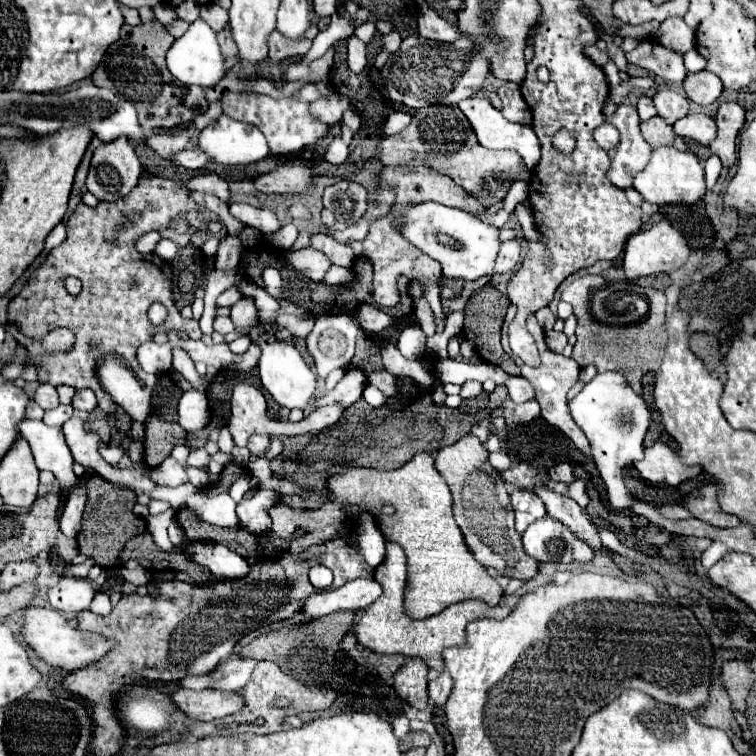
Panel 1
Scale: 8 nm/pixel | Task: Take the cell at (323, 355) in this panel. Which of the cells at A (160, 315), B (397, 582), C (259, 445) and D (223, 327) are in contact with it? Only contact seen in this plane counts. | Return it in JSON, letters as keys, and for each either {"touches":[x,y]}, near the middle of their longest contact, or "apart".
{"A":"apart","B":"apart","C":"apart","D":"apart"}

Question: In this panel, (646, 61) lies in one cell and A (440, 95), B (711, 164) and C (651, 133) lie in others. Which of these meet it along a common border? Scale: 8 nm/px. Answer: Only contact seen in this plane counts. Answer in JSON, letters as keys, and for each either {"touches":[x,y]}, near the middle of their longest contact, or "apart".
{"A":"apart","B":"apart","C":"apart"}

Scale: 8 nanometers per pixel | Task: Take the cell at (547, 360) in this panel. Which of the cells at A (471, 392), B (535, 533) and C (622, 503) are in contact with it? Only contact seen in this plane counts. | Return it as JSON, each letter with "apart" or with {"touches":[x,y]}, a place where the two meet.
{"A":"apart","B":"apart","C":{"touches":[580,428]}}

